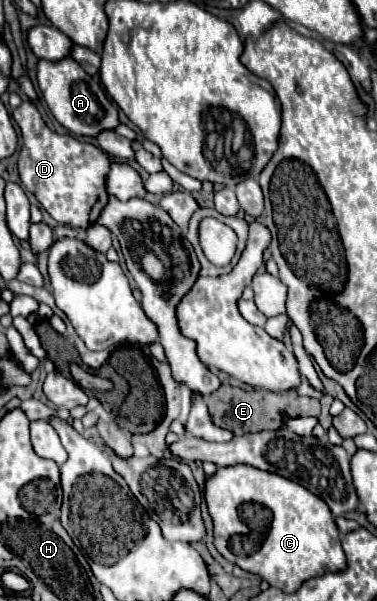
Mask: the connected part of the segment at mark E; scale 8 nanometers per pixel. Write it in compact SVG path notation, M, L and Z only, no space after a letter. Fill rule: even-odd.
M221 385L209 397L207 403L209 403L209 415L211 415L213 423L223 429L233 431L235 435L255 433L255 431L263 431L263 429L281 429L283 411L285 411L285 417L291 417L291 419L307 417L307 415L319 417L319 413L321 413L321 405L317 399L299 397L299 395L291 395L291 393L267 393L261 389L245 391L245 389L231 387L231 385Z

